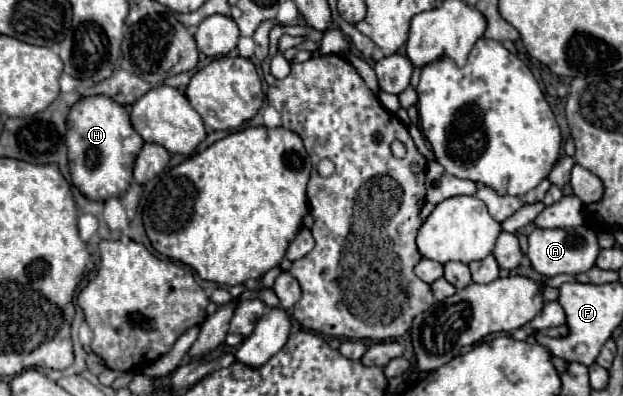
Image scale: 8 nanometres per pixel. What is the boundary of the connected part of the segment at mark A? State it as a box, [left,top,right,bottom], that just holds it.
[528,227,600,277]

